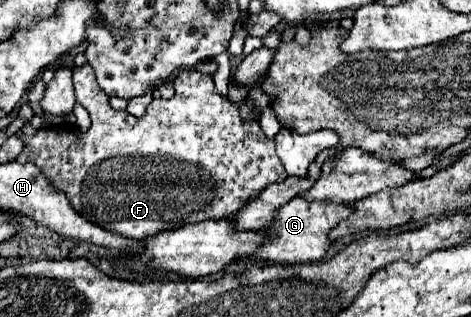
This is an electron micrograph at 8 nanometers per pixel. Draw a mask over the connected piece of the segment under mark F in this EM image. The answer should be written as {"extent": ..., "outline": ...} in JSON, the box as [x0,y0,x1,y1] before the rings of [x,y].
{"extent":[16,70,288,240],"outline":[[[184,70],[176,76],[174,88],[176,94],[170,100],[154,98],[148,104],[144,118],[112,110],[110,130],[106,124],[94,124],[86,134],[76,128],[50,126],[46,130],[38,130],[34,136],[24,136],[24,150],[16,160],[38,166],[50,184],[64,192],[72,208],[88,222],[132,240],[142,240],[150,234],[196,224],[208,218],[226,218],[248,198],[258,196],[266,184],[280,182],[288,176],[274,150],[274,140],[266,138],[258,120],[244,122],[240,118],[240,104],[232,104],[228,98],[220,96],[210,74]]]}

